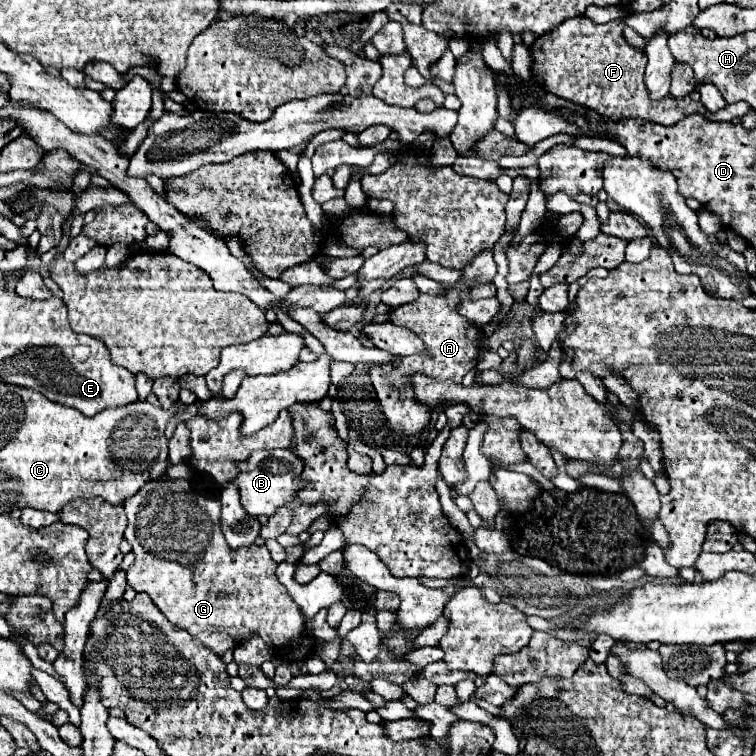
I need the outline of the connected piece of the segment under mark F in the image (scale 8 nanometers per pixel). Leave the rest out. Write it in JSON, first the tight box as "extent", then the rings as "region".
{"extent":[529,16,751,126],"region":[[[575,16],[553,28],[551,32],[535,38],[529,46],[533,58],[533,78],[551,94],[561,96],[569,102],[581,104],[585,108],[593,108],[605,120],[625,120],[625,118],[641,118],[647,122],[657,122],[663,126],[677,124],[683,116],[691,112],[703,112],[709,120],[727,120],[745,116],[751,108],[745,102],[727,104],[723,112],[711,116],[699,102],[691,102],[689,96],[681,100],[667,100],[655,102],[649,98],[647,88],[643,84],[643,72],[647,64],[647,56],[641,50],[631,48],[623,38],[625,18],[615,18],[607,24],[595,24],[585,16]]]}

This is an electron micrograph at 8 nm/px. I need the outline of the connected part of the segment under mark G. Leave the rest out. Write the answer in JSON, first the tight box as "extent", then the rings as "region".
{"extent":[123,476,307,656],"region":[[[161,476],[157,478],[155,482],[151,484],[145,484],[143,490],[139,490],[135,496],[131,496],[131,500],[125,500],[123,502],[125,506],[125,514],[127,514],[127,530],[125,530],[125,538],[131,542],[133,546],[133,552],[135,552],[135,562],[133,566],[127,570],[127,582],[129,586],[135,590],[135,592],[145,592],[149,594],[149,598],[155,602],[155,606],[165,614],[165,618],[175,624],[177,628],[183,628],[187,630],[195,640],[199,640],[205,648],[209,648],[211,652],[215,652],[217,656],[223,656],[227,650],[233,650],[237,644],[245,642],[245,640],[251,640],[251,638],[261,638],[269,648],[283,648],[285,644],[297,640],[299,636],[307,636],[307,624],[305,624],[305,616],[301,614],[301,610],[293,604],[293,600],[289,598],[287,594],[287,588],[277,580],[275,576],[275,568],[277,568],[277,562],[271,558],[271,554],[267,552],[265,546],[255,546],[251,544],[249,548],[239,548],[239,550],[233,550],[233,548],[227,548],[227,542],[223,540],[223,534],[221,534],[221,528],[219,528],[219,500],[215,498],[205,498],[201,494],[195,494],[191,490],[191,486],[183,480],[171,480],[169,476]]]}

